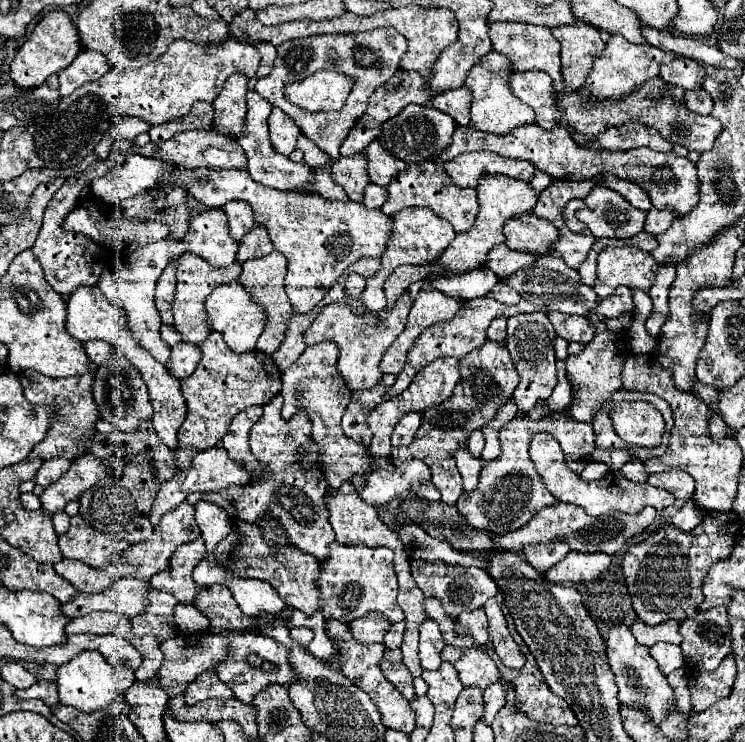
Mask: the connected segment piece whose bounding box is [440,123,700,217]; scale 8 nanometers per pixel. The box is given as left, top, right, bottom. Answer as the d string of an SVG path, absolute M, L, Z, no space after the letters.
M530 123L530 125L518 127L518 129L514 129L514 133L506 133L502 137L492 135L492 133L478 133L470 127L458 127L454 131L454 141L452 141L450 149L446 149L446 153L442 153L440 159L448 161L448 159L454 159L456 155L466 153L466 151L492 151L492 153L498 153L502 157L530 161L536 169L548 173L554 179L562 179L562 181L592 179L594 175L598 175L602 171L610 171L610 173L642 187L648 193L648 197L656 209L668 207L676 213L676 217L684 217L686 213L690 213L698 205L698 199L700 199L698 197L696 165L690 163L688 159L678 157L672 151L658 153L658 151L652 151L650 147L638 147L632 151L584 149L570 137L568 129L562 125L556 125L554 129L546 131L546 129L540 129L536 123Z

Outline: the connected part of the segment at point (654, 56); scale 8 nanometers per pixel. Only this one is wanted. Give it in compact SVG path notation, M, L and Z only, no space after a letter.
M610 35L604 51L594 59L590 75L582 89L590 91L592 101L618 101L620 97L632 93L638 85L644 85L648 79L658 77L658 69L662 63L672 61L674 53L664 53L652 45L632 45L622 35Z

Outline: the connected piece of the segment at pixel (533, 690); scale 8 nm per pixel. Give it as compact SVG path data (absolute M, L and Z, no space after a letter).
M522 673L514 679L516 703L514 709L524 713L528 719L544 721L552 725L578 725L578 719L570 705L554 695L546 681L532 673Z

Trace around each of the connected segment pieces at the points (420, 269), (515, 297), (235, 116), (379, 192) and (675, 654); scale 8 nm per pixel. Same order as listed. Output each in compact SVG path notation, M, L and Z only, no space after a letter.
M428 263L428 265L400 265L398 269L392 271L392 275L388 277L384 291L388 297L388 305L386 309L394 309L396 301L400 299L400 295L406 293L406 289L420 279L428 279L434 273L440 273L440 265L438 263Z
M498 281L496 283L496 287L488 293L492 299L496 299L496 301L502 301L502 303L506 303L506 305L514 305L514 303L518 303L520 299L522 299L522 295L518 293L518 291L514 291L514 287L510 287L506 281Z
M234 73L226 79L222 93L214 99L214 127L222 131L222 135L238 135L244 127L246 113L246 93L248 93L248 77L242 73Z
M370 183L364 191L364 201L362 201L366 205L366 209L378 209L384 201L386 201L386 189Z
M656 643L654 647L650 647L649 652L656 659L660 671L664 675L670 675L672 671L676 671L676 669L680 669L684 665L680 645L674 645L674 643Z

